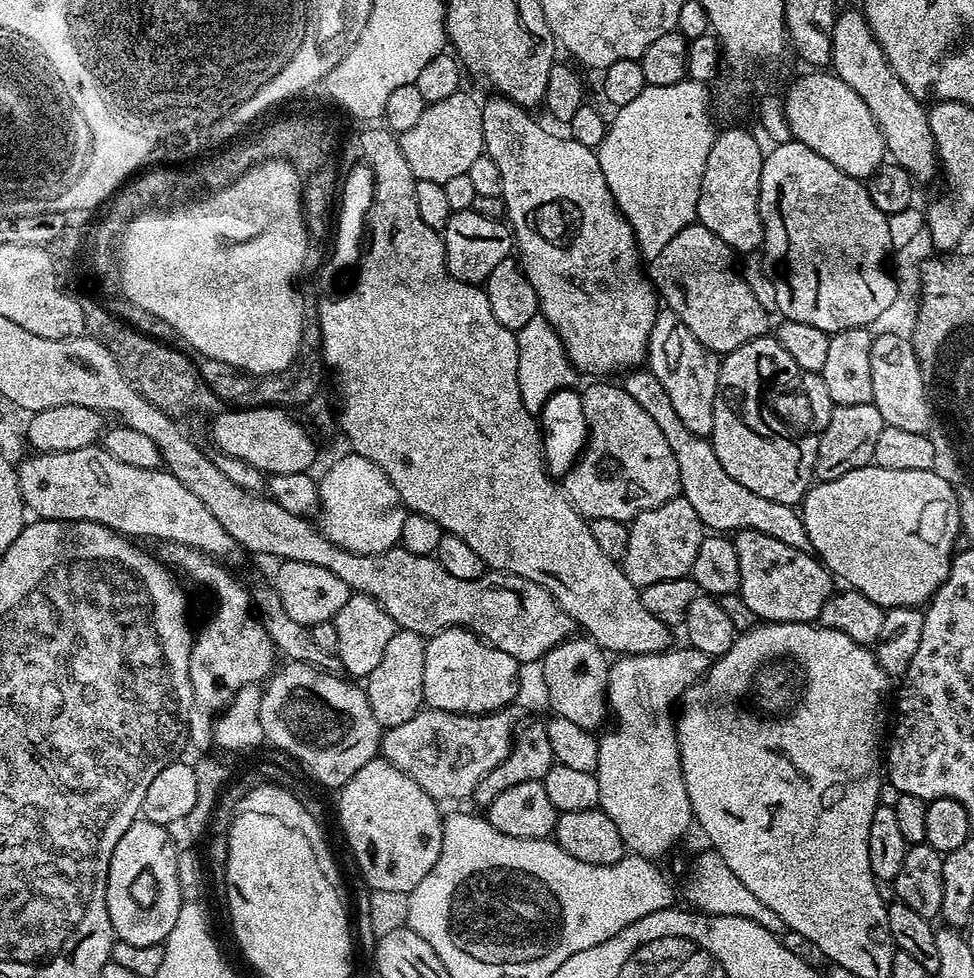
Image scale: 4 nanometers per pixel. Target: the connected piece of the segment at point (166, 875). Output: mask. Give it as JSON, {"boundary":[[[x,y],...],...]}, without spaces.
{"boundary":[[[137,818],[118,838],[118,846],[114,846],[108,871],[106,886],[106,906],[110,914],[110,922],[116,940],[130,942],[130,946],[154,946],[167,940],[170,930],[174,930],[174,922],[178,922],[178,910],[181,906],[178,890],[178,866],[176,857],[178,849],[172,841],[167,827],[155,824],[143,818]]]}

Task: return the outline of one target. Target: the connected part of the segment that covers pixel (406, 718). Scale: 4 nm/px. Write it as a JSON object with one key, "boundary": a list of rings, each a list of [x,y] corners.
{"boundary":[[[401,628],[386,645],[378,667],[366,677],[366,691],[370,710],[374,710],[374,718],[378,718],[381,729],[402,726],[402,722],[410,722],[414,714],[425,707],[422,677],[426,675],[426,640],[414,630]]]}

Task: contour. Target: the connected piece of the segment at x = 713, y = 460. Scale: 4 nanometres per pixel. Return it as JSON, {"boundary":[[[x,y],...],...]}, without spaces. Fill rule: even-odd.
{"boundary":[[[636,368],[629,371],[624,378],[623,388],[657,423],[658,430],[666,438],[670,450],[675,453],[675,461],[678,462],[679,468],[681,497],[690,502],[699,520],[709,531],[730,534],[742,529],[758,530],[759,533],[768,534],[780,542],[785,542],[788,546],[794,546],[795,549],[812,552],[812,543],[810,536],[806,534],[801,513],[793,505],[759,497],[758,494],[751,493],[746,486],[735,482],[734,478],[730,478],[730,474],[722,469],[721,462],[714,454],[711,441],[692,434],[683,425],[674,411],[674,406],[671,405],[670,398],[667,397],[666,390],[662,387],[662,382],[659,382],[652,371]]]}

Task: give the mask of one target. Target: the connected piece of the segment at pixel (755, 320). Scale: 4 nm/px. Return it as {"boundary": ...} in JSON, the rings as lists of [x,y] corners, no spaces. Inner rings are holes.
{"boundary":[[[697,222],[686,226],[686,230],[678,230],[678,234],[674,234],[674,238],[670,238],[670,242],[662,249],[662,254],[650,261],[646,272],[659,299],[668,303],[665,304],[667,311],[678,314],[678,318],[686,322],[686,330],[690,330],[690,334],[694,334],[694,338],[698,338],[698,342],[702,342],[702,346],[706,346],[710,351],[727,354],[738,350],[738,346],[754,338],[769,335],[769,309],[762,307],[754,290],[750,290],[750,286],[745,282],[732,249],[726,246],[726,242],[722,242],[722,238],[718,238],[718,234],[710,234],[706,226]]]}

